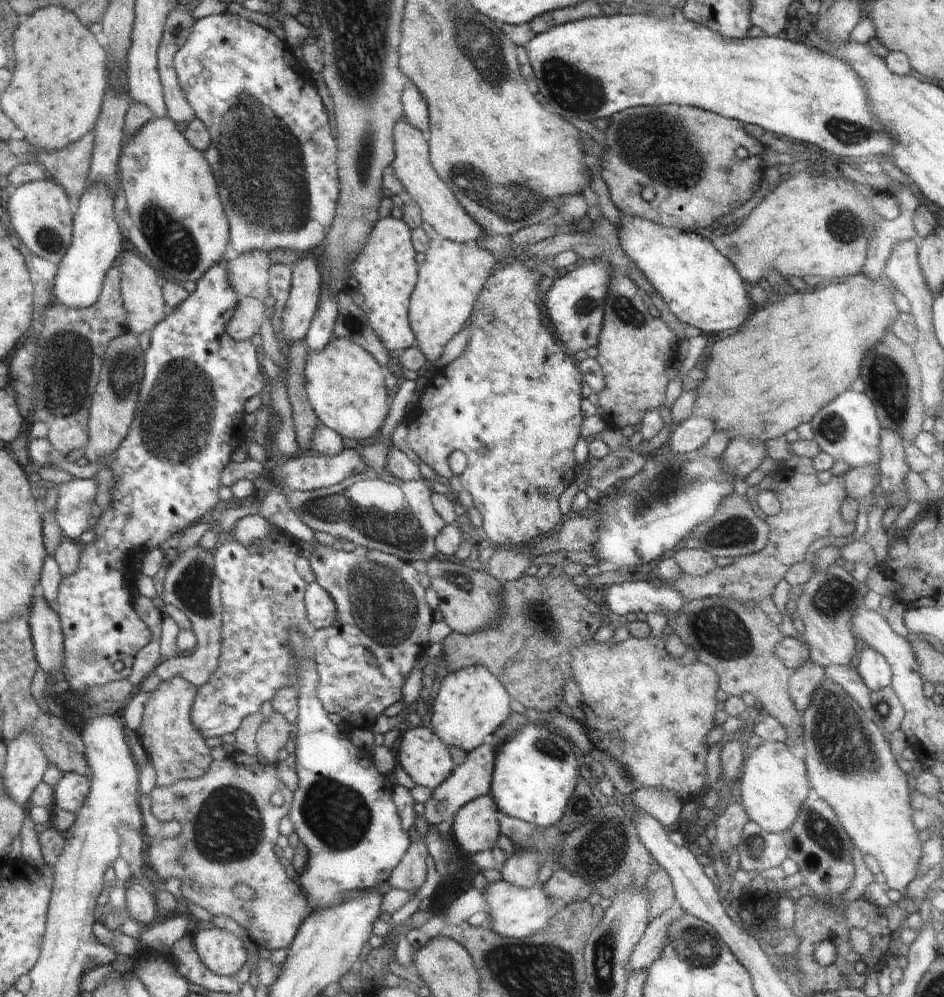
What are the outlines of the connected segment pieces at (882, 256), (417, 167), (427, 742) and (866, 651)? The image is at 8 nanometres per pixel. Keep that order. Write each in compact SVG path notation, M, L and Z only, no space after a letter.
M902 183L894 188L893 194L901 202L900 214L893 221L884 220L882 217L876 221L874 232L868 243L866 270L860 270L861 274L872 281L876 281L882 274L890 253L899 240L913 239L917 241L919 238L915 227L915 214L921 205L918 196L912 193L911 187Z
M407 120L398 122L393 134L396 160L392 162L391 169L403 184L405 191L418 203L421 208L422 220L428 222L442 238L454 242L466 243L476 240L481 235L486 235L483 228L458 202L452 188L437 174L432 159L429 157L429 143L424 139L424 134Z
M420 725L401 736L396 761L416 785L433 790L453 774L448 749L435 732Z
M862 645L862 655L858 664L864 684L870 691L877 691L892 684L893 671L889 662L868 645Z

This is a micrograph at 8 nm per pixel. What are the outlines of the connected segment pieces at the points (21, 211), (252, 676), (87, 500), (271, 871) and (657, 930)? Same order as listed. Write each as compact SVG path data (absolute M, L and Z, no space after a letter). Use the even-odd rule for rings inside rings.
M49 176L41 181L29 182L11 193L7 212L10 212L14 229L18 230L33 254L50 260L60 268L73 246L76 217L64 187Z
M275 528L270 536L261 540L259 546L243 548L234 537L228 536L212 551L215 573L221 584L223 611L217 667L209 681L197 687L197 698L193 702L193 725L204 738L216 738L234 732L246 716L258 712L263 702L270 700L279 688L291 681L296 682L299 676L299 664L291 649L290 635L292 631L304 631L308 623L305 607L308 585L294 568L294 560L301 554L301 543L292 534L279 532L279 528Z
M74 478L60 486L54 518L65 536L78 542L78 538L91 529L98 493L99 484L95 478Z
M230 749L230 752L223 760L212 760L212 764L209 766L208 772L204 777L200 777L194 780L184 780L178 781L172 786L166 788L155 788L152 794L150 795L151 800L151 813L162 823L168 823L171 820L177 820L182 825L182 831L180 835L176 838L166 839L166 840L154 840L153 838L148 838L148 846L146 848L146 855L150 867L153 868L160 880L166 882L168 878L173 876L178 878L181 881L181 891L185 898L189 900L190 903L197 904L213 914L213 916L230 916L232 920L235 920L242 928L248 930L250 938L254 941L256 946L259 948L266 948L266 950L274 950L274 948L289 948L290 944L293 944L292 940L295 940L294 936L297 936L296 932L299 932L302 924L305 920L311 915L308 912L311 912L310 906L307 904L306 899L301 894L299 886L296 886L284 872L284 866L280 864L276 852L274 852L274 844L278 840L278 822L287 816L289 810L292 808L293 802L293 791L289 787L284 786L280 779L278 778L276 772L276 764L269 763L259 752L254 755L246 755L241 753L238 750ZM272 794L280 794L284 799L281 806L276 806L272 804ZM238 884L246 884L248 888L254 890L254 896L250 899L243 899L238 897L234 893L234 887Z
M677 905L670 906L661 915L650 920L642 938L629 954L630 958L626 965L628 978L634 977L639 972L646 971L660 956L670 923L678 918L682 912L683 910Z

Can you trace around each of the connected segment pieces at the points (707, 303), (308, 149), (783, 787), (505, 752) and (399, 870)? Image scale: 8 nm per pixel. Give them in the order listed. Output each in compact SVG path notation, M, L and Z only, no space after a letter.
M634 215L624 216L616 226L622 250L627 254L627 262L636 265L646 275L679 321L698 328L702 333L712 334L736 330L745 325L750 314L750 300L744 280L737 267L714 246L710 237L703 238L691 230L678 230Z
M234 13L210 15L197 19L192 26L190 34L180 50L176 51L173 65L178 75L181 89L186 93L190 106L194 109L195 118L200 119L208 129L211 136L211 145L203 152L212 166L214 178L218 182L218 194L223 204L226 218L230 220L230 226L234 226L232 235L232 248L236 254L246 254L253 250L263 250L269 253L271 250L295 250L304 254L306 251L318 251L322 240L332 226L338 202L338 174L336 174L336 138L332 136L330 118L325 104L322 102L314 82L310 79L309 71L301 65L294 56L292 48L283 40L280 40L272 31L263 26L243 19Z
M767 741L756 747L740 774L741 804L749 820L758 822L766 832L786 830L796 820L808 790L811 790L806 767L805 762L796 758L784 743Z
M540 723L520 726L495 752L493 763L490 796L498 803L499 810L536 828L554 826L562 818L580 780L572 744Z
M419 831L411 838L408 852L396 868L394 868L389 884L393 889L410 890L417 892L426 879L426 857L429 856L426 848L426 839Z

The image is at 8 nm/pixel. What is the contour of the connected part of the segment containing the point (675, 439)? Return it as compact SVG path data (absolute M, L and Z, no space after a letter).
M692 414L670 434L668 446L672 453L692 453L698 451L714 431L711 421Z

